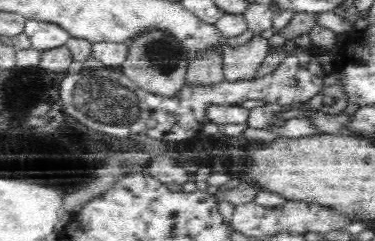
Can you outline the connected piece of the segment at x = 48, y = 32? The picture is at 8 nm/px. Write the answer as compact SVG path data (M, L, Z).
M27 19L23 30L31 40L32 48L37 50L62 46L71 34L56 22Z

